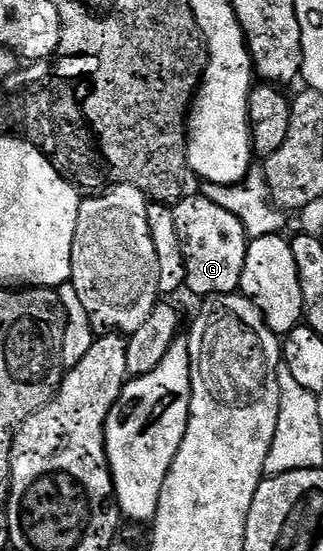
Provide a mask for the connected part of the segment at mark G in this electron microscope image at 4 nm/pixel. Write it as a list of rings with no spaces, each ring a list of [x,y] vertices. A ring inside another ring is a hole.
[[[186,194],[171,205],[171,209],[186,262],[187,291],[192,291],[199,298],[233,295],[242,282],[250,243],[244,223],[234,218],[230,210],[222,210],[218,202],[210,202],[210,198],[202,194]]]

